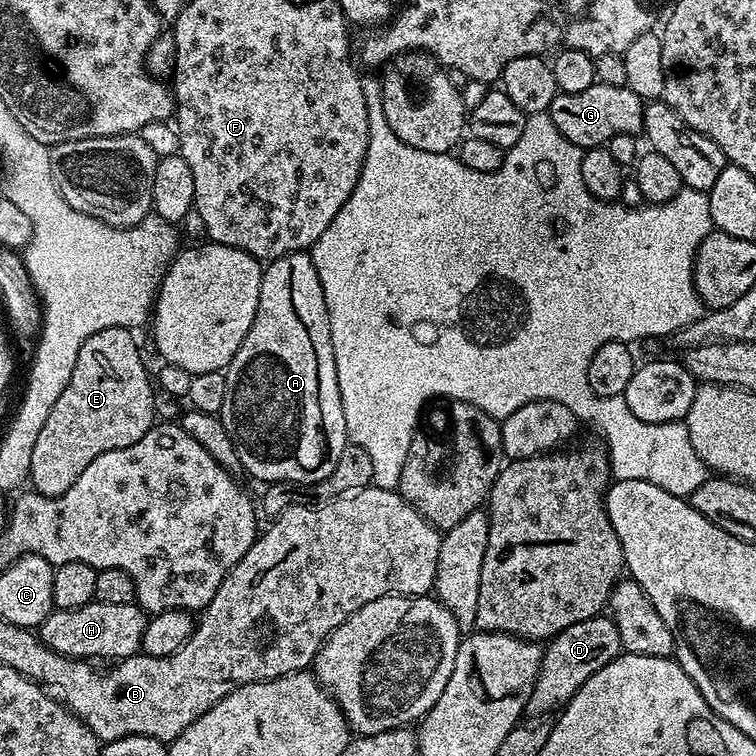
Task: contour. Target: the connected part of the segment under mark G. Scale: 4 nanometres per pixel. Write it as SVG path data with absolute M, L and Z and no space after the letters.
M594 83L586 90L578 90L578 94L560 92L554 102L550 102L548 116L582 150L607 145L614 134L630 134L639 137L644 130L645 101L634 94L634 90L624 86L606 86Z

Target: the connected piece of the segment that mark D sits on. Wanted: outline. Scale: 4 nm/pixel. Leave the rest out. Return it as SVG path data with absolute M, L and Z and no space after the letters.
M608 614L591 616L582 622L574 622L574 626L566 626L566 630L562 630L543 645L543 650L540 673L534 682L527 707L527 711L536 718L547 717L567 704L586 682L586 678L602 670L602 666L609 664L622 652L618 626Z

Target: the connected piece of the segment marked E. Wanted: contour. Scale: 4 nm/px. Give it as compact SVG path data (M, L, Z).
M107 328L98 330L98 334L90 334L90 338L82 342L82 350L78 350L78 362L74 362L74 374L70 374L70 382L66 382L66 390L62 390L58 402L50 406L50 415L46 417L46 423L34 442L34 454L30 454L28 478L38 494L66 494L66 490L78 482L82 470L86 470L86 466L90 466L98 454L134 446L134 442L138 442L138 438L145 436L157 423L156 400L152 397L154 380L150 372L148 376L148 368L140 357L140 348L132 335L127 328Z

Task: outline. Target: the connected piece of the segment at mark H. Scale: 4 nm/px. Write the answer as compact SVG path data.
M93 600L91 604L78 606L78 610L56 608L40 623L38 635L50 650L74 660L91 661L96 658L92 656L105 656L108 662L119 662L141 651L140 643L149 619L149 613L135 602L117 606Z

